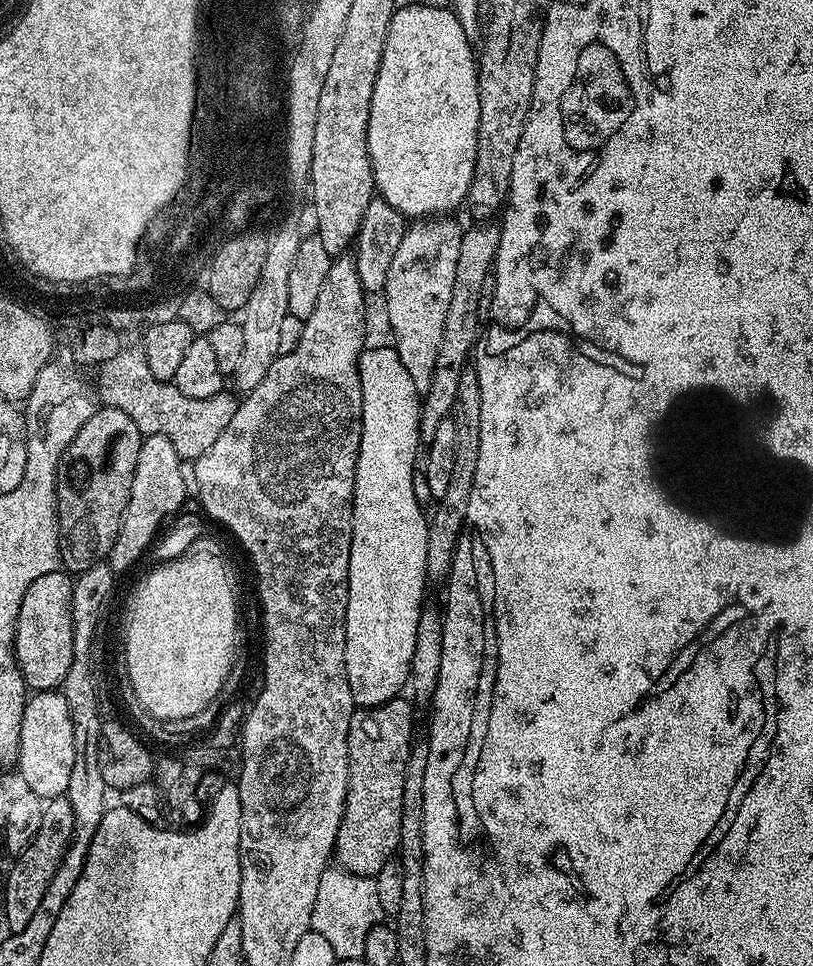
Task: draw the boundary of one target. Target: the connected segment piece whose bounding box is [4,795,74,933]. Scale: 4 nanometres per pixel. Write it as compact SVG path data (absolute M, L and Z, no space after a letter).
M67 795L47 801L42 814L42 826L38 826L38 834L30 842L30 846L22 855L15 857L12 869L8 872L8 881L4 884L4 920L8 923L9 933L22 930L30 918L34 918L34 910L38 910L38 902L42 902L42 894L46 894L46 886L50 886L50 878L54 878L54 870L62 862L72 841L74 826L74 810L70 810Z

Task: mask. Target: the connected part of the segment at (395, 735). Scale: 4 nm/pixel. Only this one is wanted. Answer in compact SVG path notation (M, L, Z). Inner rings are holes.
M395 696L390 702L378 706L356 708L350 718L348 731L348 793L344 799L344 817L338 826L334 860L341 869L352 875L379 877L388 859L397 855L402 830L402 786L406 782L406 766L412 753L411 699Z

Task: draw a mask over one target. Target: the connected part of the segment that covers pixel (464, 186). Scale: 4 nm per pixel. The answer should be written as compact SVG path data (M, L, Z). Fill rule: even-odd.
M426 2L397 7L390 18L386 34L386 46L382 50L382 62L378 78L374 82L374 98L370 98L370 122L368 123L368 153L372 163L372 173L379 199L384 200L394 210L406 218L440 218L468 199L470 182L474 178L474 158L478 150L478 122L480 121L480 77L478 75L478 56L472 52L473 41L466 34L462 22L458 22L455 12L448 6L430 6Z

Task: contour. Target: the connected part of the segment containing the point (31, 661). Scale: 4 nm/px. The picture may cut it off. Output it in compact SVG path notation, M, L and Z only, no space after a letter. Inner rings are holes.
M64 570L42 574L38 582L28 587L26 598L22 598L22 610L18 610L18 626L14 634L14 650L18 658L18 666L22 670L22 678L28 683L32 692L51 692L59 689L66 678L66 670L70 670L70 662L74 658L72 581L73 577Z

